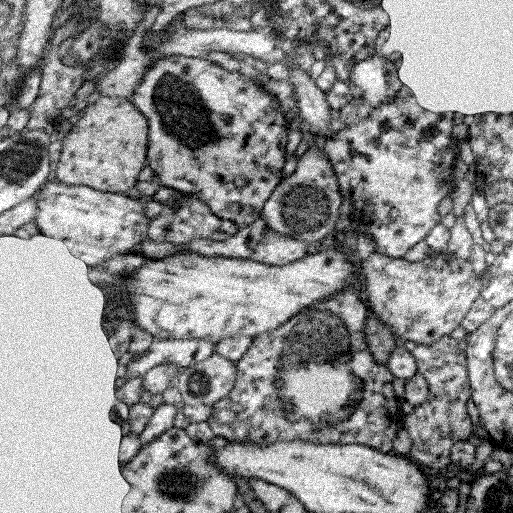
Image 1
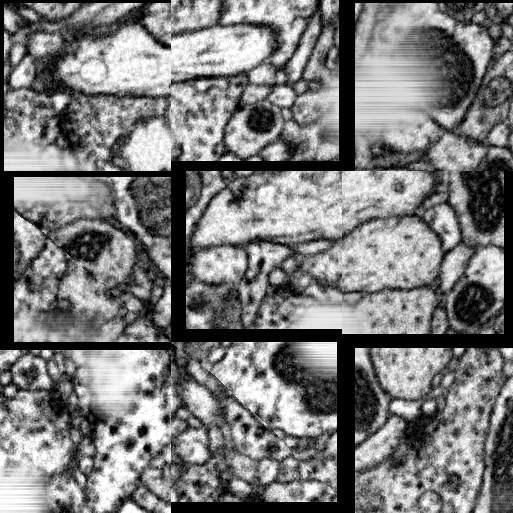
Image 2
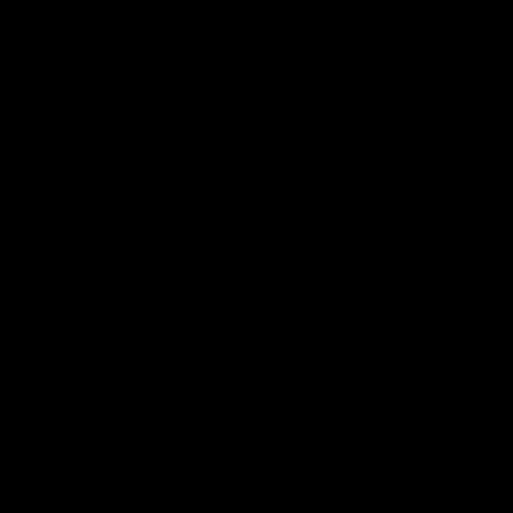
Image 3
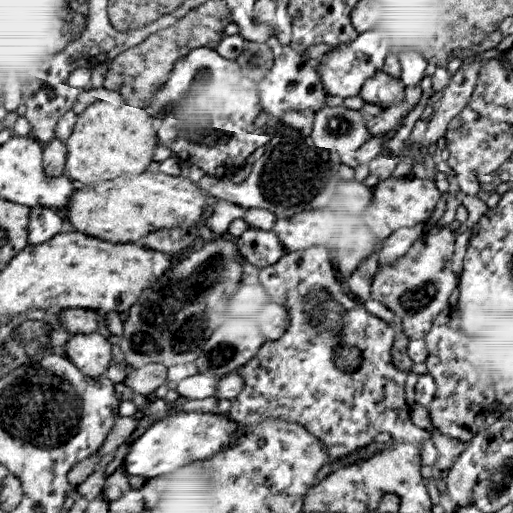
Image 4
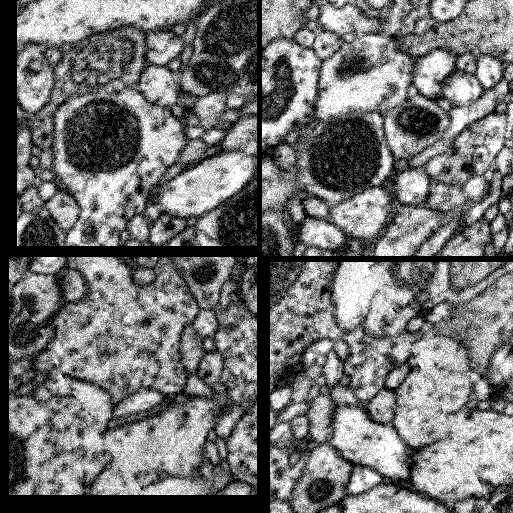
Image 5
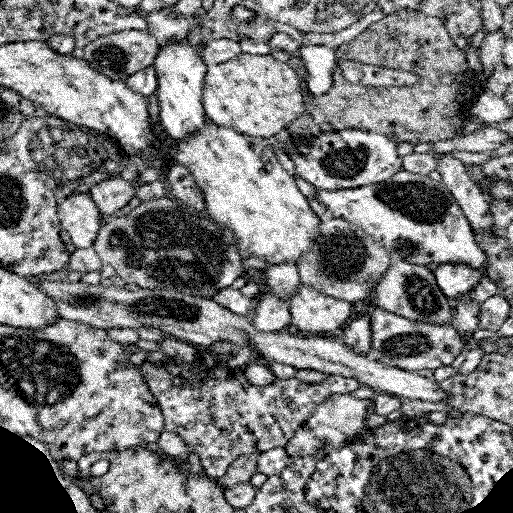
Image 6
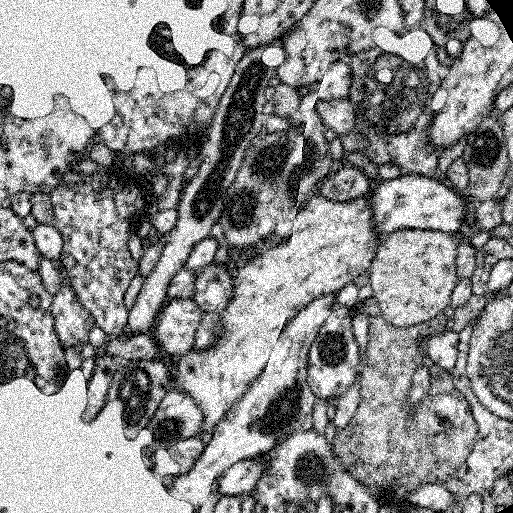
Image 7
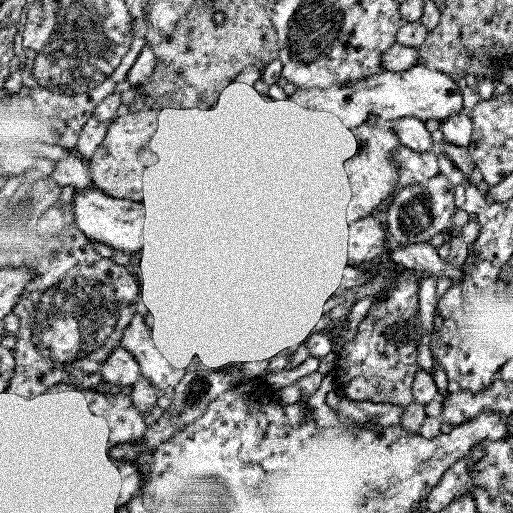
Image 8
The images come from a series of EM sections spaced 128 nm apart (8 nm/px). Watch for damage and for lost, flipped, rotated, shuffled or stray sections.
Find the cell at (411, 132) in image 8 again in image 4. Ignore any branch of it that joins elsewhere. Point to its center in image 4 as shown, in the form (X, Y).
(343, 70)

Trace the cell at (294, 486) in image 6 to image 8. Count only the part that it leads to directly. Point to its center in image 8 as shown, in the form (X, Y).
(500, 397)

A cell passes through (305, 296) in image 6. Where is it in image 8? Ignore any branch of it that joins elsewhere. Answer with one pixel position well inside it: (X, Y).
(361, 244)

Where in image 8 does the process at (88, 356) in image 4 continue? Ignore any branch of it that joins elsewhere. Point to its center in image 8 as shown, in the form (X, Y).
(121, 369)

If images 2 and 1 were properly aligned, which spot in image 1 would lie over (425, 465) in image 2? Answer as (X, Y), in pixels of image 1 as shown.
(120, 30)

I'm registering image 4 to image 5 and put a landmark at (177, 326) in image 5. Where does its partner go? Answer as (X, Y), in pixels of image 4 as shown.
(392, 356)

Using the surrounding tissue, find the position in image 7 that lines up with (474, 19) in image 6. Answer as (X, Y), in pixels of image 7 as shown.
(447, 505)

